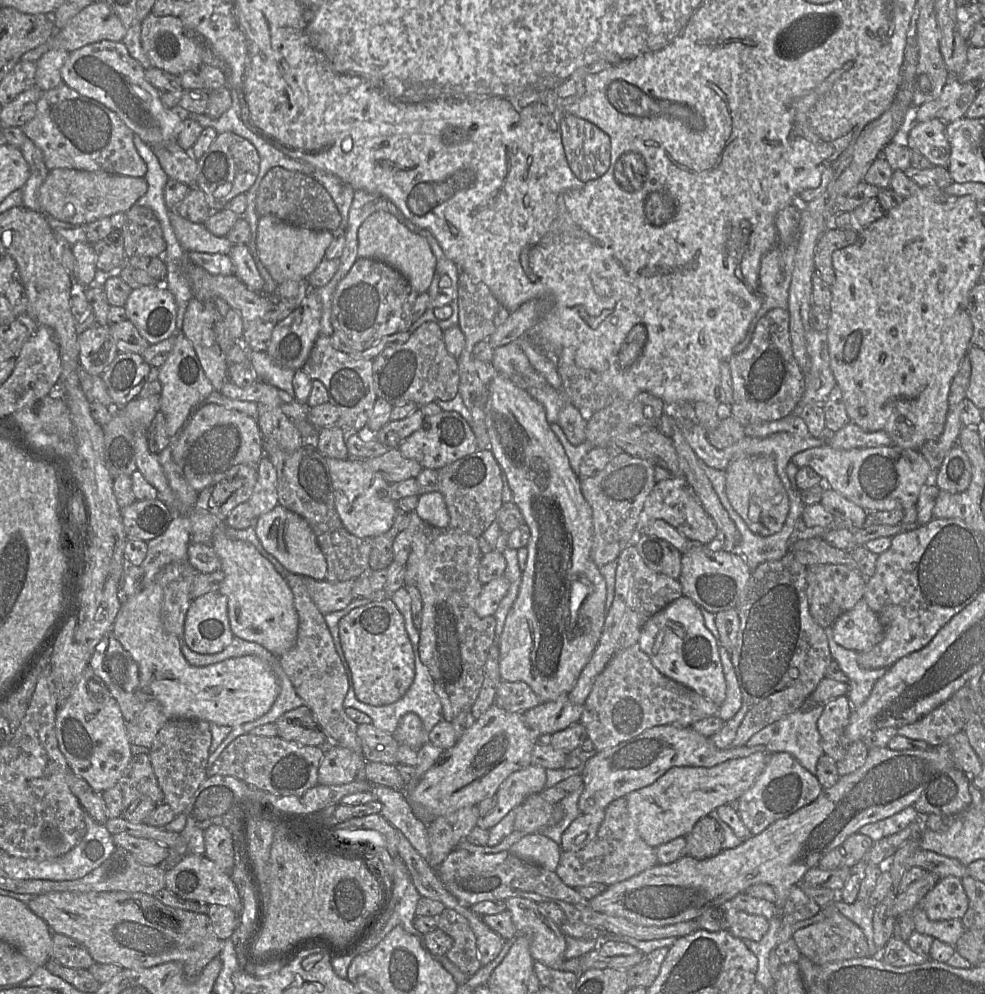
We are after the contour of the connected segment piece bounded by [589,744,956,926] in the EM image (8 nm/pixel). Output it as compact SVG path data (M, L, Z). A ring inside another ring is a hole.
M947 744L932 750L891 750L889 747L874 747L869 750L865 764L854 773L840 777L832 788L824 789L817 800L802 807L792 815L770 825L762 833L751 836L740 846L722 850L716 856L697 860L684 856L670 864L657 864L627 879L609 885L607 889L589 900L593 910L619 916L642 926L667 926L698 919L709 908L721 905L738 894L745 893L753 885L768 884L775 888L775 905L781 916L784 904L792 887L803 881L805 874L818 867L820 860L830 851L840 846L860 828L889 818L903 809L913 806L935 774L956 767Z

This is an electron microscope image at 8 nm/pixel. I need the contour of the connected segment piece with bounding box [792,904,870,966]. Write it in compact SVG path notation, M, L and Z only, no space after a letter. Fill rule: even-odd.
M835 904L823 907L823 910L825 910L824 920L801 928L792 935L801 955L811 960L817 966L832 962L870 957L868 942L863 931L843 916L835 908Z

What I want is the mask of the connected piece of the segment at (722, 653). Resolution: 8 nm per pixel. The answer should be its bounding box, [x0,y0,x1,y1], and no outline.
[717,644,742,722]

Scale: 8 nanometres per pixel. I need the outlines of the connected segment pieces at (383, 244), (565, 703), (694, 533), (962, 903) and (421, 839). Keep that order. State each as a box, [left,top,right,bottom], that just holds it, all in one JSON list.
[[358,212,436,293],[523,694,584,741],[636,476,719,544],[921,877,969,921],[370,785,431,862]]

